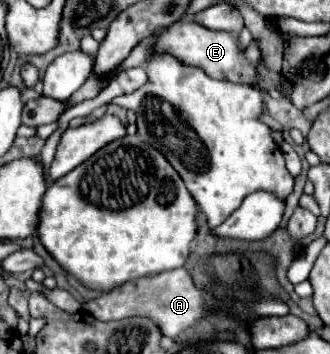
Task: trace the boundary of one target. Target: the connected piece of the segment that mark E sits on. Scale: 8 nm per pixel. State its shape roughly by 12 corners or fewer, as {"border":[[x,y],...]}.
{"border":[[179,20],[159,32],[169,54],[215,80],[257,84],[237,34]]}

